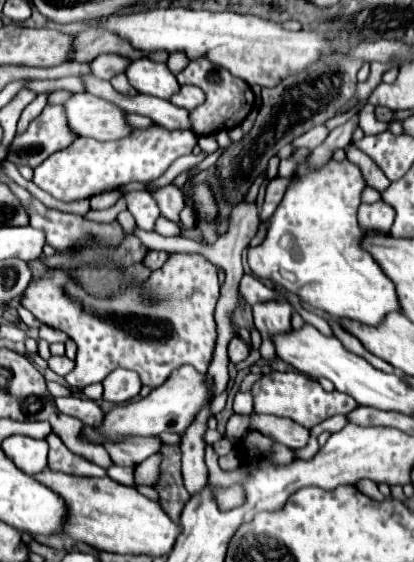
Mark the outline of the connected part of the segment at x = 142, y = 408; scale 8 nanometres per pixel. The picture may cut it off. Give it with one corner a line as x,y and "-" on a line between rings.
189,366
177,368
177,372
173,372
173,378
151,390
147,398
127,402
123,406
113,406
95,428
83,426
83,438
93,444
105,446
107,442
121,442
129,436
159,436
163,432
181,434
185,432
185,428
189,428
189,420
193,420
197,408
201,408
205,400
209,400
209,388
205,388
205,374
199,374

